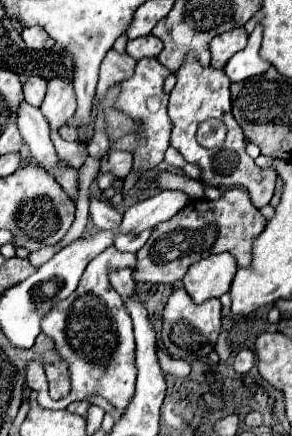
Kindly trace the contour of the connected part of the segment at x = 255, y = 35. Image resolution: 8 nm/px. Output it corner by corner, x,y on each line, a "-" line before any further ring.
257,25
253,29
253,33
249,35
249,43
243,51
239,51
237,55
233,55
233,59
225,65
225,73
227,77
237,83
237,81
245,81
251,79
255,75
263,75
271,65
265,63
259,57
259,47
261,47
261,37
263,37
263,27

